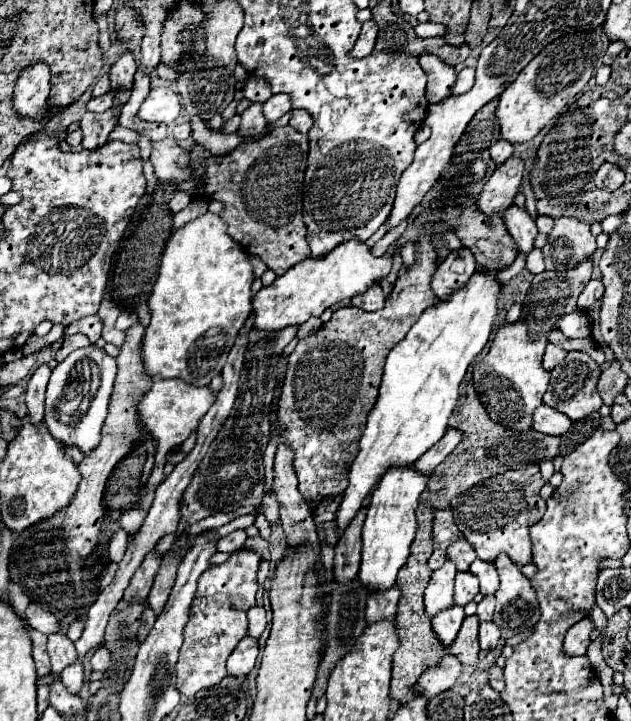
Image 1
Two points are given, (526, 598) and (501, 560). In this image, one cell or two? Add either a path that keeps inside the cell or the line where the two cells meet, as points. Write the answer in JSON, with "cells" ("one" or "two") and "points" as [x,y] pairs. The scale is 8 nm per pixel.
{"cells":"one","points":[[526,589]]}

